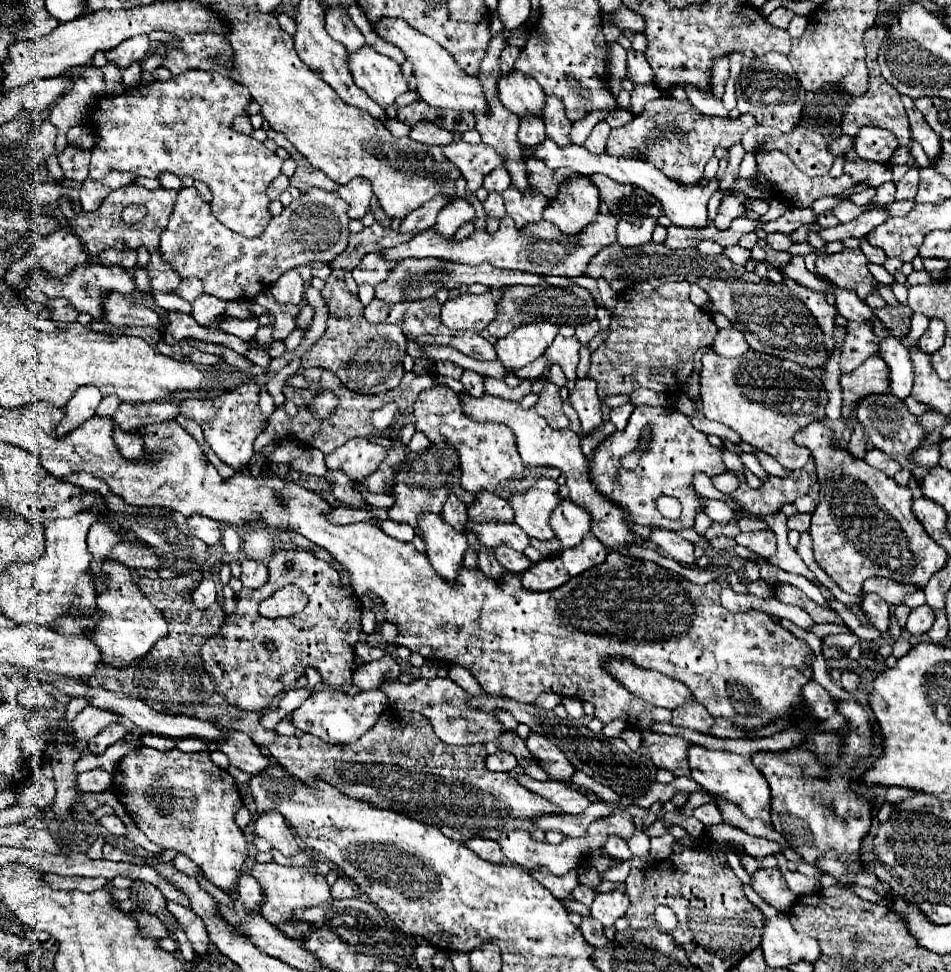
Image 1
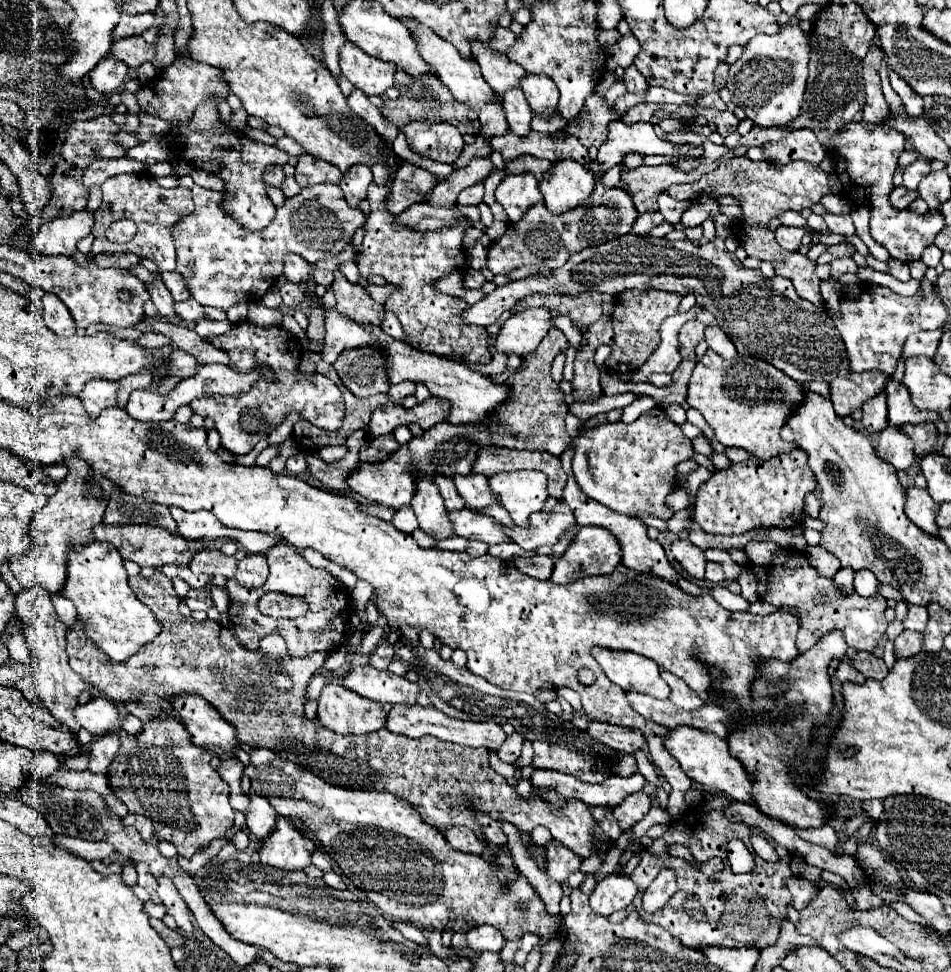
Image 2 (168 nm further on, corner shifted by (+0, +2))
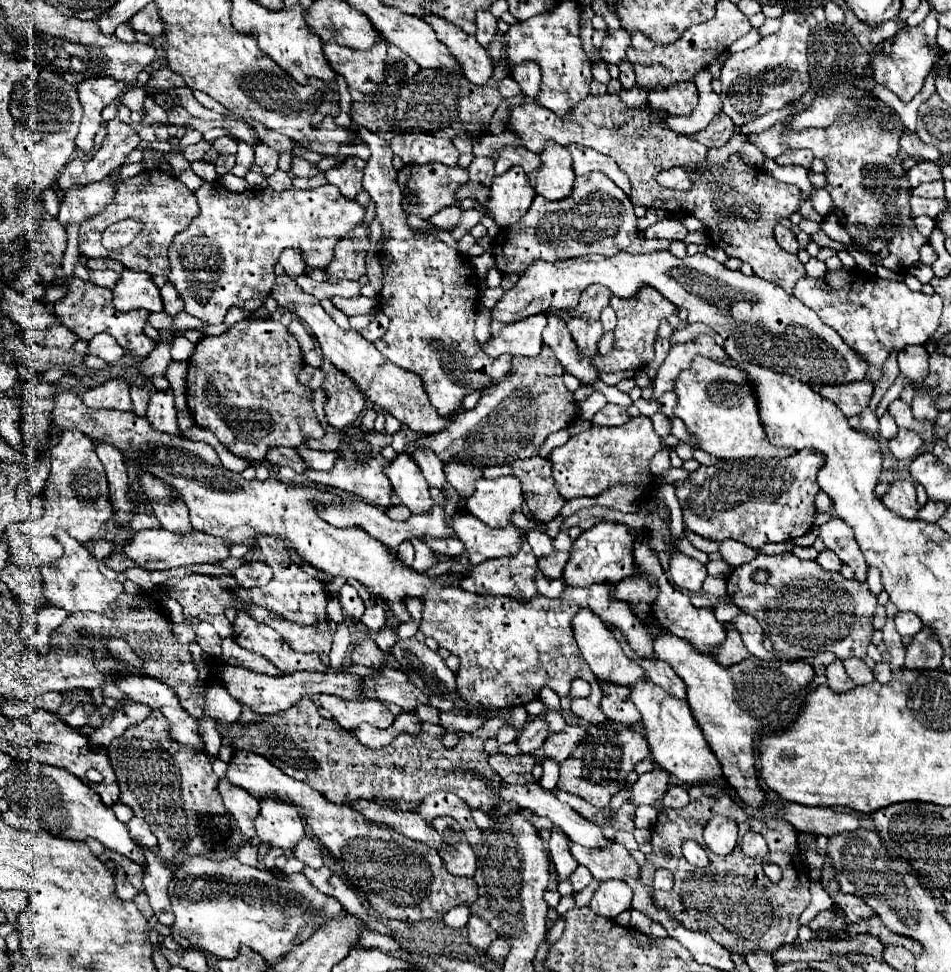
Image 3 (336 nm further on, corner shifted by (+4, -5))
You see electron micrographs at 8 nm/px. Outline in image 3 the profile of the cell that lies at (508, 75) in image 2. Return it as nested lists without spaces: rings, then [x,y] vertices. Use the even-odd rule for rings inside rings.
[[[423,13],[421,17],[425,23],[433,27],[433,31],[437,33],[437,39],[447,45],[451,55],[455,55],[455,61],[459,61],[459,67],[463,67],[463,75],[471,83],[485,85],[493,75],[493,59],[477,43],[477,39],[467,35],[463,29],[455,27],[453,23],[447,23],[447,19],[439,15]]]

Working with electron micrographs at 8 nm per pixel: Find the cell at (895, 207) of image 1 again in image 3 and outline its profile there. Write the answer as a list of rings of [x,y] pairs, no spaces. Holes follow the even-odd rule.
[[[913,217],[913,221],[915,221],[917,231],[929,239],[931,237],[931,231],[935,227],[935,219],[931,219],[931,217]]]

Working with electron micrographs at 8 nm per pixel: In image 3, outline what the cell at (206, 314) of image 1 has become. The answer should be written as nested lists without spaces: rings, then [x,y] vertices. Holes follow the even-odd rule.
[[[161,311],[161,313],[151,313],[149,319],[147,319],[147,323],[149,323],[151,327],[155,327],[155,329],[161,331],[161,329],[167,329],[167,327],[173,325],[173,317],[167,315],[165,311]]]

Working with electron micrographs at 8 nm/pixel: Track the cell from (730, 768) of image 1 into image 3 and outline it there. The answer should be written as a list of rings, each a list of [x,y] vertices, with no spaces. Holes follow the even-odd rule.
[[[641,679],[639,683],[635,683],[635,687],[631,687],[631,701],[635,703],[635,707],[643,717],[643,729],[649,741],[651,755],[661,769],[671,771],[671,775],[675,775],[677,779],[689,785],[697,781],[707,781],[707,779],[723,779],[721,765],[713,755],[713,751],[709,749],[701,733],[701,727],[691,715],[691,709],[687,703],[683,703],[681,699],[675,699],[673,695],[667,695],[667,691],[663,691],[661,687],[655,687],[649,679]]]

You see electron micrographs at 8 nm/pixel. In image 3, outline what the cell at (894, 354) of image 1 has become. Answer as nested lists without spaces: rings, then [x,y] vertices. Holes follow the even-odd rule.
[[[885,413],[883,417],[881,417],[881,427],[879,427],[879,435],[881,437],[885,437],[885,439],[893,439],[895,435],[897,435],[897,425],[895,425],[895,419],[889,415],[889,413]]]

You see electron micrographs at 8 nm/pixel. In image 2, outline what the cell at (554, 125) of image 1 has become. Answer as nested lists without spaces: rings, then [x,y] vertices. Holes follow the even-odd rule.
[[[529,74],[523,78],[521,84],[525,98],[533,110],[535,116],[549,118],[557,112],[559,104],[559,90],[555,88],[555,82],[547,78],[545,74]]]

